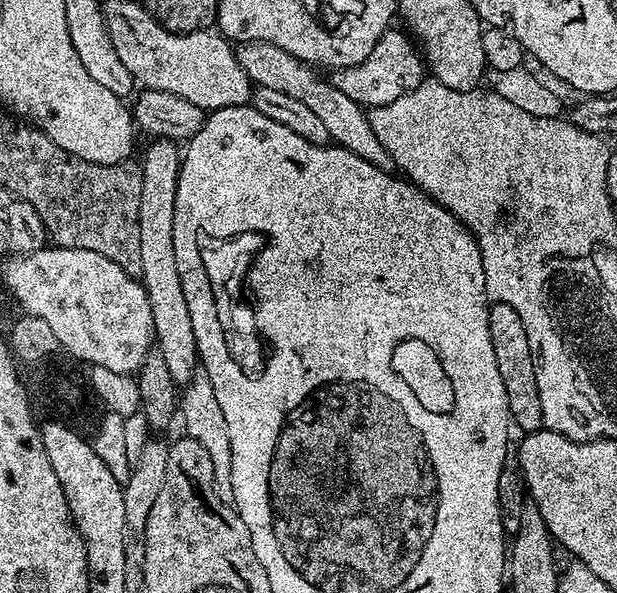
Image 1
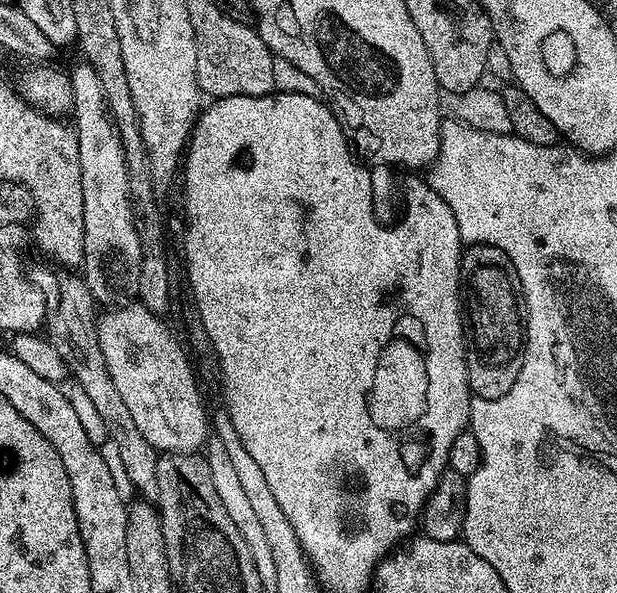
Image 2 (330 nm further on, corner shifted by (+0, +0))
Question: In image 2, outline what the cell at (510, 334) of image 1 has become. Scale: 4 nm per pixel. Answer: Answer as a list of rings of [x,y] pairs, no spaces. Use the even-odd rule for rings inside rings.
[[[469,244],[460,257],[460,283],[469,393],[481,400],[502,398],[514,386],[524,361],[526,309],[520,279],[501,248],[495,244]]]

